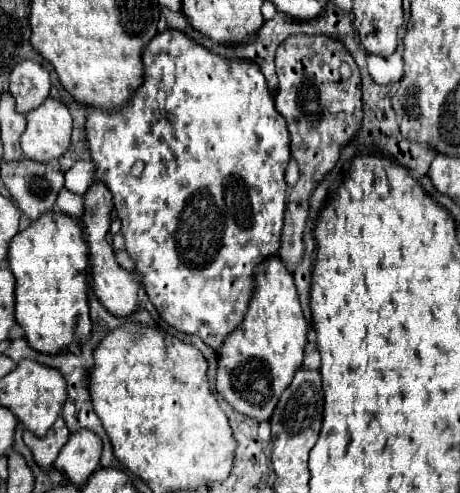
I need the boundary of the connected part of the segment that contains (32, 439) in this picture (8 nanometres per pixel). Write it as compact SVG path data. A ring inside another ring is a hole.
M61 416L45 436L33 436L33 432L23 432L23 442L33 452L35 462L43 468L53 466L57 452L63 448L67 438L69 438L69 428L65 428L65 420Z

